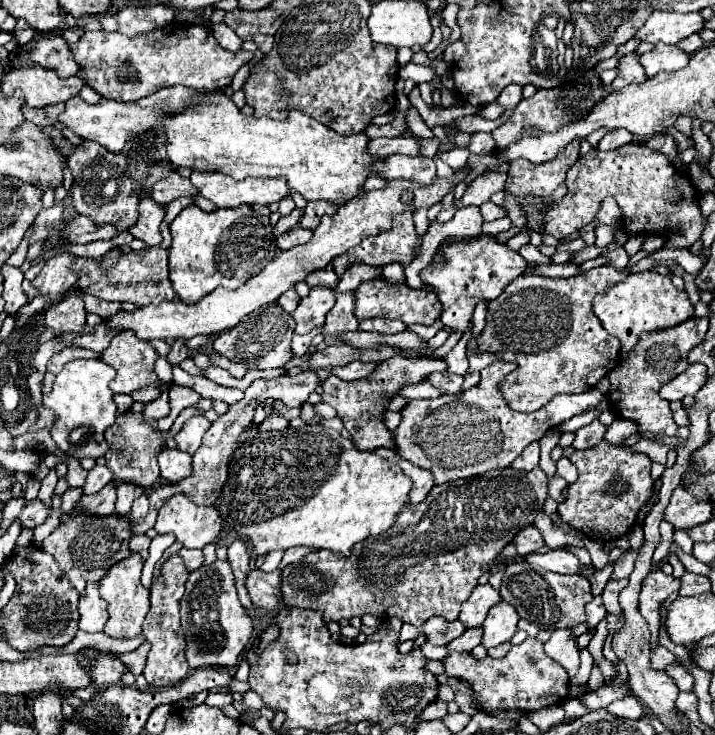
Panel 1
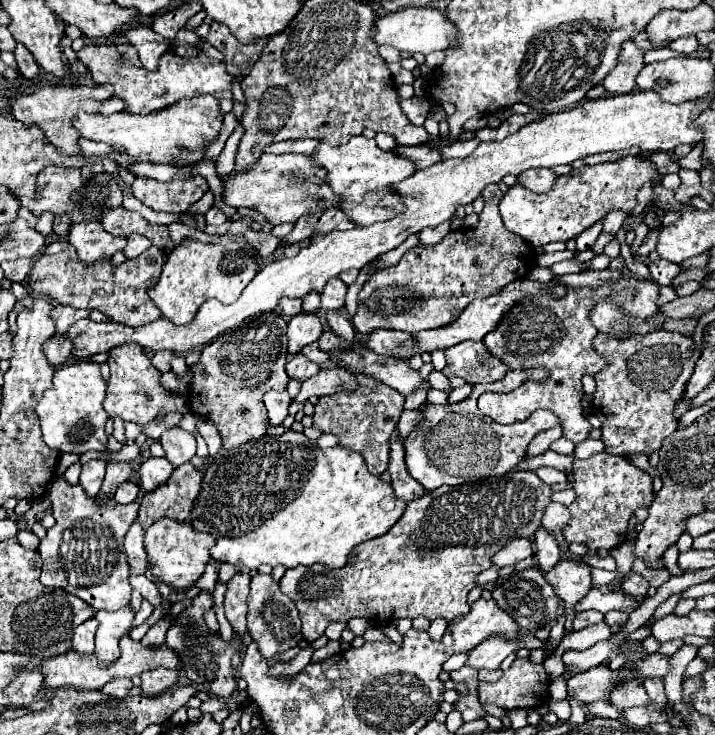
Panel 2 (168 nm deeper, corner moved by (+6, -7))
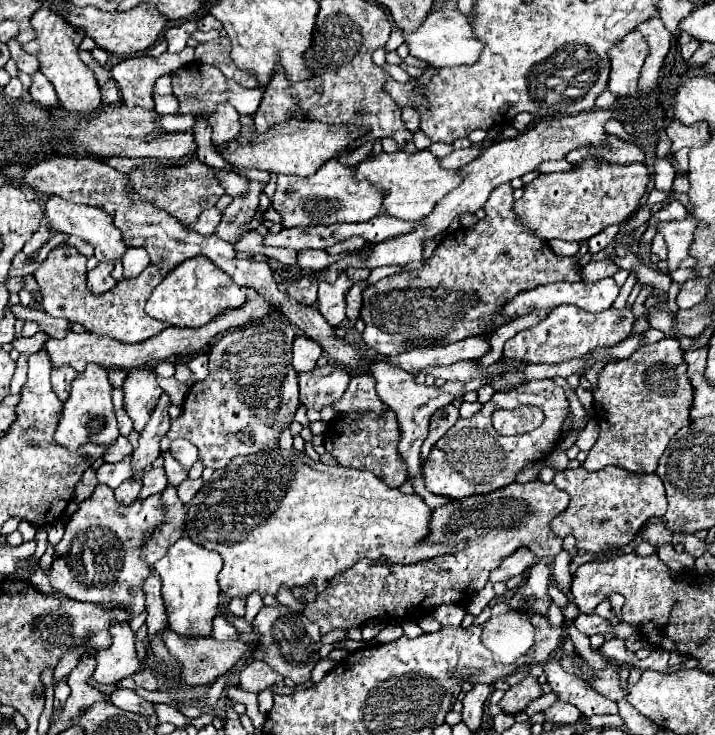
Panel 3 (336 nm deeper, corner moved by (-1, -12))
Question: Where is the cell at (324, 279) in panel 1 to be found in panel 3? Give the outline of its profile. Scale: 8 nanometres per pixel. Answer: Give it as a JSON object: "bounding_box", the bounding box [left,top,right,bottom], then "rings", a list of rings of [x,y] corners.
{"bounding_box":[345,282,371,322],"rings":[[[369,282],[365,284],[353,284],[353,288],[347,292],[345,296],[345,304],[347,304],[347,318],[353,322],[359,318],[359,310],[361,310],[361,292],[371,286]]]}

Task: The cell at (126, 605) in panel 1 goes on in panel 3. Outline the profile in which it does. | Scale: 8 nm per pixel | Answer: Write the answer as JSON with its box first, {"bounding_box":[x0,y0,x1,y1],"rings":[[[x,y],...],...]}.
{"bounding_box":[93,622,139,684],"rings":[[[129,622],[115,624],[109,628],[111,632],[111,646],[99,650],[95,654],[97,668],[93,678],[99,684],[115,684],[139,670],[139,658],[135,652],[135,634],[129,628]]]}

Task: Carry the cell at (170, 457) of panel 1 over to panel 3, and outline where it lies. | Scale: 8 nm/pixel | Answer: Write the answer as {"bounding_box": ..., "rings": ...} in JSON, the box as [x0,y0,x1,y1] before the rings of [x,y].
{"bounding_box":[139,468,167,498],"rings":[[[153,468],[151,472],[145,472],[143,474],[143,488],[139,492],[139,498],[147,498],[151,494],[157,494],[157,492],[163,492],[167,488],[167,476],[165,476],[165,470],[163,468]]]}

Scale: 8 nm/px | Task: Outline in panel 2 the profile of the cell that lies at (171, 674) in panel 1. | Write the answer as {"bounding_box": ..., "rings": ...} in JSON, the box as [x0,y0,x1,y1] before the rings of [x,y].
{"bounding_box":[140,669,178,695],"rings":[[[154,669],[148,673],[142,673],[140,679],[148,679],[142,681],[142,691],[144,695],[158,695],[162,691],[166,691],[168,687],[172,687],[176,681],[170,681],[172,675],[178,675],[178,671],[168,671],[168,669]]]}

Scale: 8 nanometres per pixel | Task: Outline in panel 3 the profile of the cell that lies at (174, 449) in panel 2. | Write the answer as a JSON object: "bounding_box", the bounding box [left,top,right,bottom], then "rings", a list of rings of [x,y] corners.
{"bounding_box":[171,440,199,468],"rings":[[[173,440],[171,442],[171,456],[175,460],[179,460],[185,468],[193,466],[193,462],[197,460],[197,454],[199,454],[199,450],[189,440]]]}

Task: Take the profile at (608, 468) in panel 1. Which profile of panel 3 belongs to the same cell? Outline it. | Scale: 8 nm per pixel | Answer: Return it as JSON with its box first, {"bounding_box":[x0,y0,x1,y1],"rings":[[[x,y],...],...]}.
{"bounding_box":[551,466,667,552],"rings":[[[581,466],[577,470],[557,472],[553,482],[557,488],[565,490],[571,496],[571,502],[569,502],[567,510],[551,522],[551,530],[561,538],[565,538],[569,534],[575,536],[577,548],[585,550],[585,552],[599,552],[599,550],[607,550],[613,546],[629,544],[649,518],[661,518],[667,510],[665,488],[663,488],[663,482],[659,480],[657,474],[635,474],[635,472],[627,472],[619,466],[607,466],[607,468],[597,470],[597,472],[587,472]]]}

